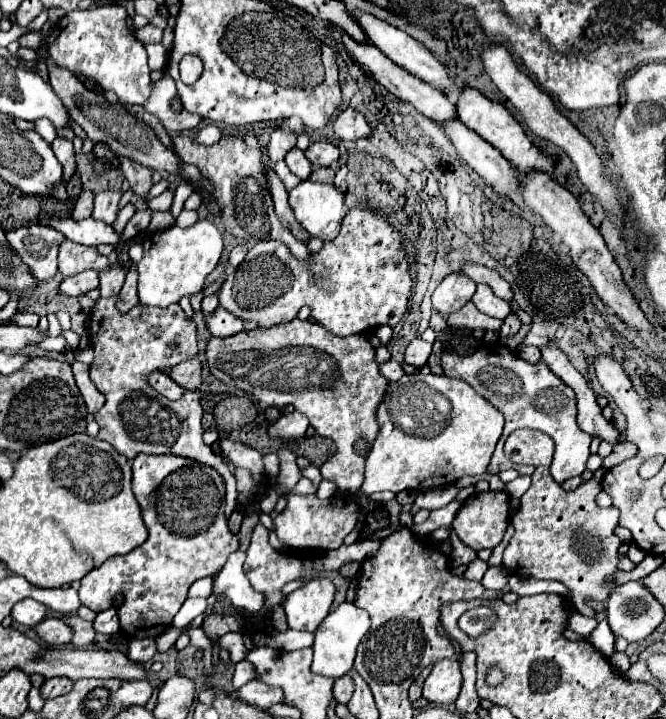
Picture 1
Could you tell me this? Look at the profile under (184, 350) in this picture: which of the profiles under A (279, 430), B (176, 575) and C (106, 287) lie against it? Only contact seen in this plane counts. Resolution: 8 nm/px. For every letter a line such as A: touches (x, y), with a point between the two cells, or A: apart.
A: apart
B: touches (199, 464)
C: touches (108, 297)

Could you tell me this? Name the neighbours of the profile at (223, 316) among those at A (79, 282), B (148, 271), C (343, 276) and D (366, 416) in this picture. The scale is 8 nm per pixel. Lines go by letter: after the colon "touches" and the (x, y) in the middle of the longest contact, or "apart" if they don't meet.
A: apart
B: apart
C: touches (232, 314)
D: touches (227, 336)

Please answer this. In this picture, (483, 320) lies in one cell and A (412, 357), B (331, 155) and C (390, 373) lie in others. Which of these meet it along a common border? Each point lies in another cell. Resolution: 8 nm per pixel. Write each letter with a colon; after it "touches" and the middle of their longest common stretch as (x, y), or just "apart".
A: apart
B: apart
C: apart

